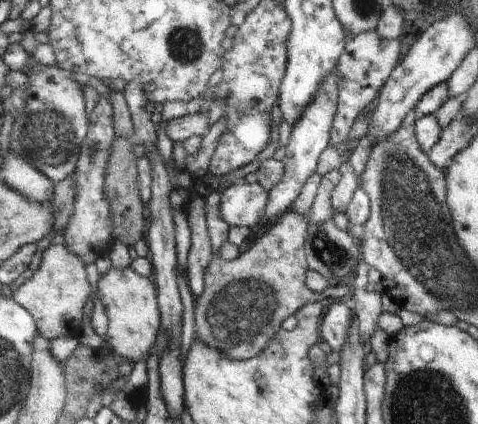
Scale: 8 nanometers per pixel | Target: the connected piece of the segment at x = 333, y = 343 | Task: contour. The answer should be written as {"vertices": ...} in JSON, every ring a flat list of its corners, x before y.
{"vertices":[[343,302,326,306,320,322,320,339,327,342,333,351,340,351,345,346,349,326,353,326,353,315,354,312]]}

